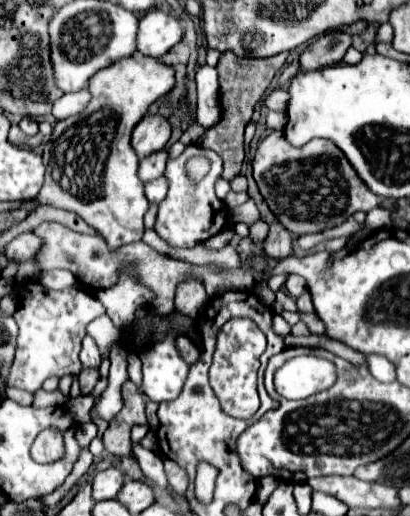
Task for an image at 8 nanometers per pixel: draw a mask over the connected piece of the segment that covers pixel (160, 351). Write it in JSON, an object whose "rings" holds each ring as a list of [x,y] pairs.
{"rings":[[[167,336],[165,340],[147,346],[139,354],[143,362],[143,384],[141,390],[153,402],[175,400],[189,374],[189,364],[177,348],[177,338]]]}

